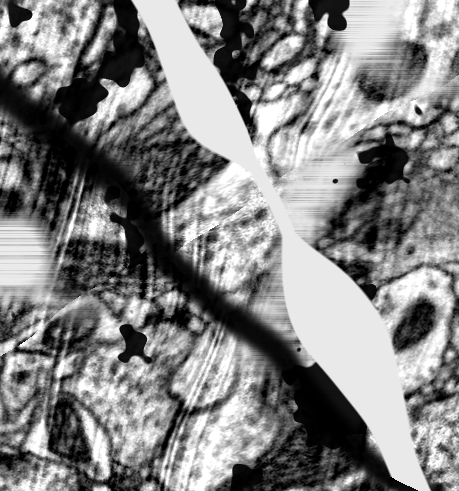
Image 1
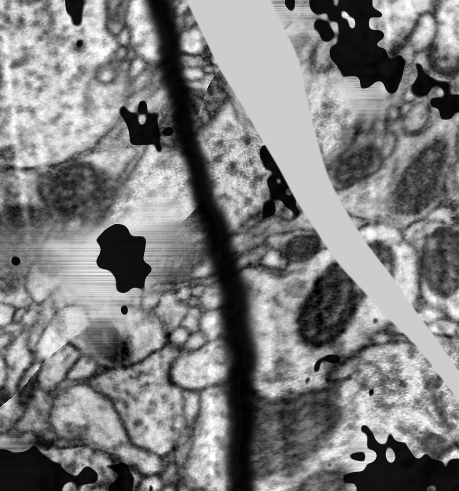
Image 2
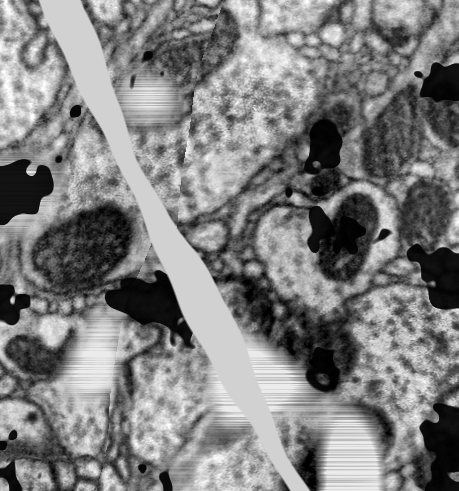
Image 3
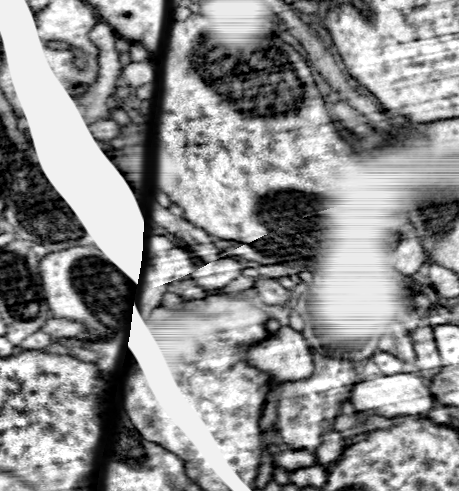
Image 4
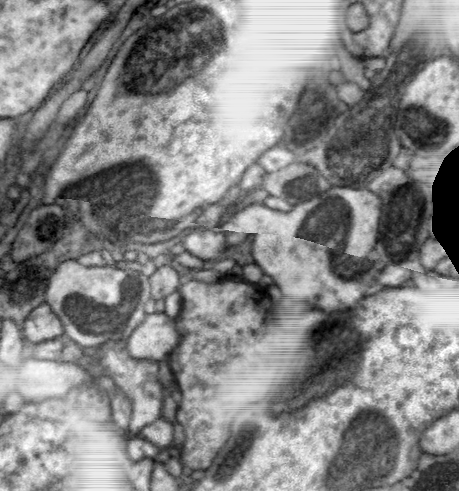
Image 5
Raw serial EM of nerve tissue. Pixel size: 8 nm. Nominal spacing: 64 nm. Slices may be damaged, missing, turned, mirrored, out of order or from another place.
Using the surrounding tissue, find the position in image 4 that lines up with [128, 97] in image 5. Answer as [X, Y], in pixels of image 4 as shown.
[280, 116]

